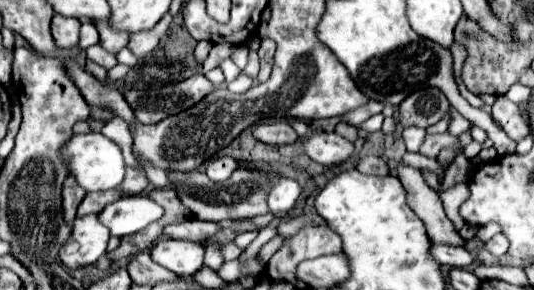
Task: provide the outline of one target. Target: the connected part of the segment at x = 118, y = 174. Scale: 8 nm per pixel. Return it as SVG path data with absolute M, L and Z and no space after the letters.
M87 133L87 135L73 135L71 141L61 151L65 153L65 161L69 157L69 171L75 175L77 183L85 191L107 191L107 189L119 189L125 179L125 159L121 153L121 147L107 139L101 133Z

